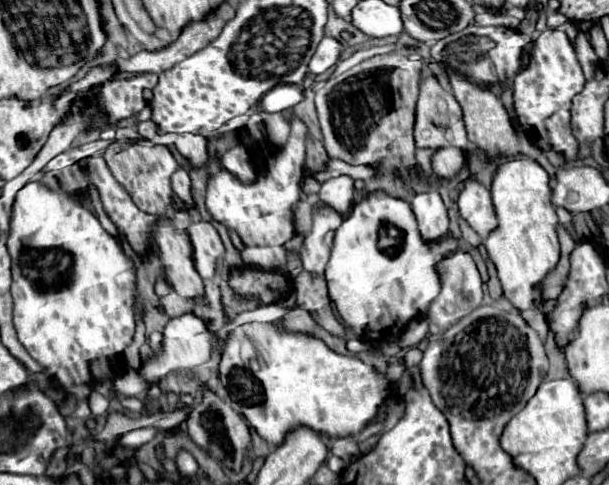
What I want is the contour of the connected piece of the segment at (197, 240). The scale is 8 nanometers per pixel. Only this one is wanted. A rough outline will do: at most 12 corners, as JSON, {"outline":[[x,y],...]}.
{"outline":[[208,222],[190,224],[192,258],[202,280],[212,278],[224,254]]}

